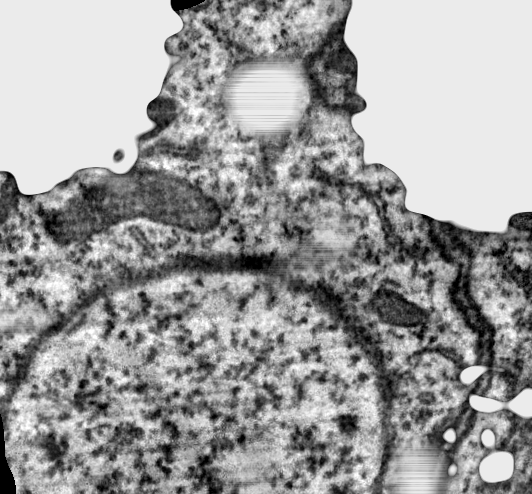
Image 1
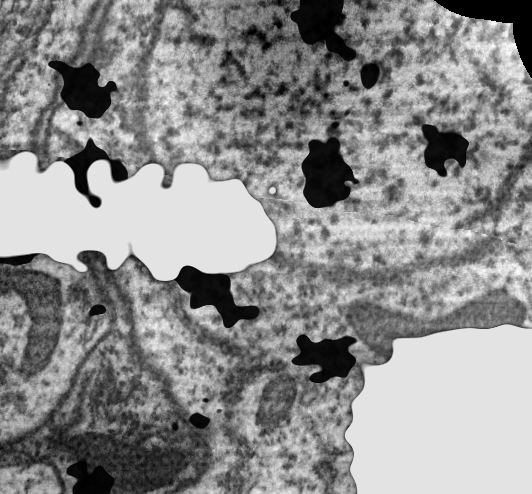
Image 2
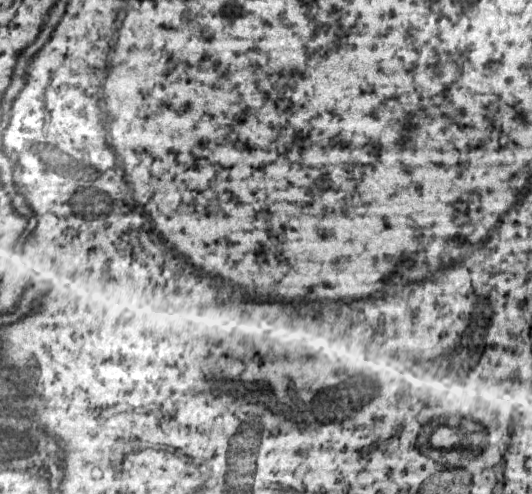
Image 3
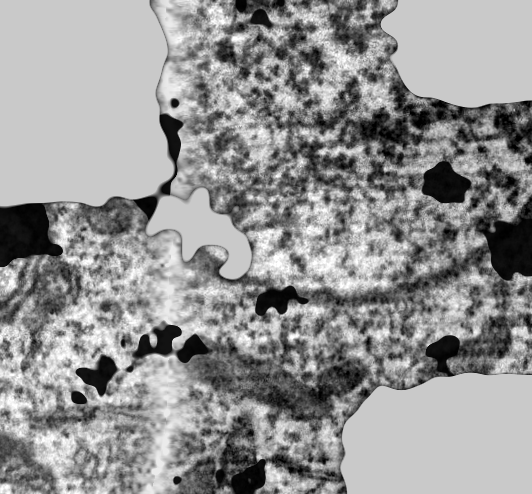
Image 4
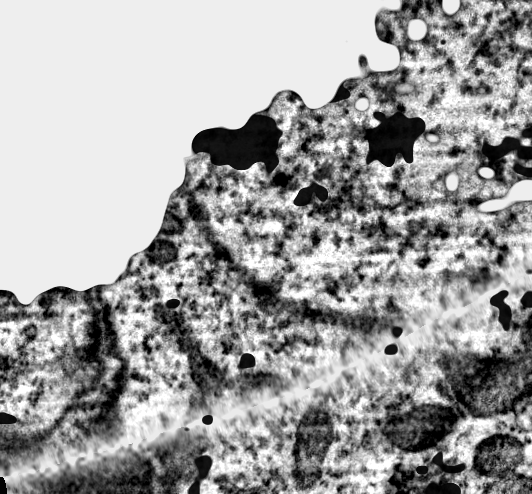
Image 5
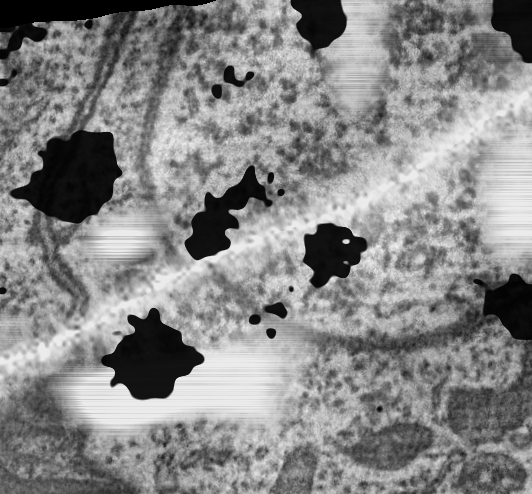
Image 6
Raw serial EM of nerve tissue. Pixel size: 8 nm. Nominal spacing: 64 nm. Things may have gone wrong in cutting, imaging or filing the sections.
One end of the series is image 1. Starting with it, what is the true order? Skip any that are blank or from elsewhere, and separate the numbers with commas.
1, 2, 5, 6, 3, 4

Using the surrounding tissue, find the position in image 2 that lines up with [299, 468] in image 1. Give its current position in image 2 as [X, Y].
[242, 48]

